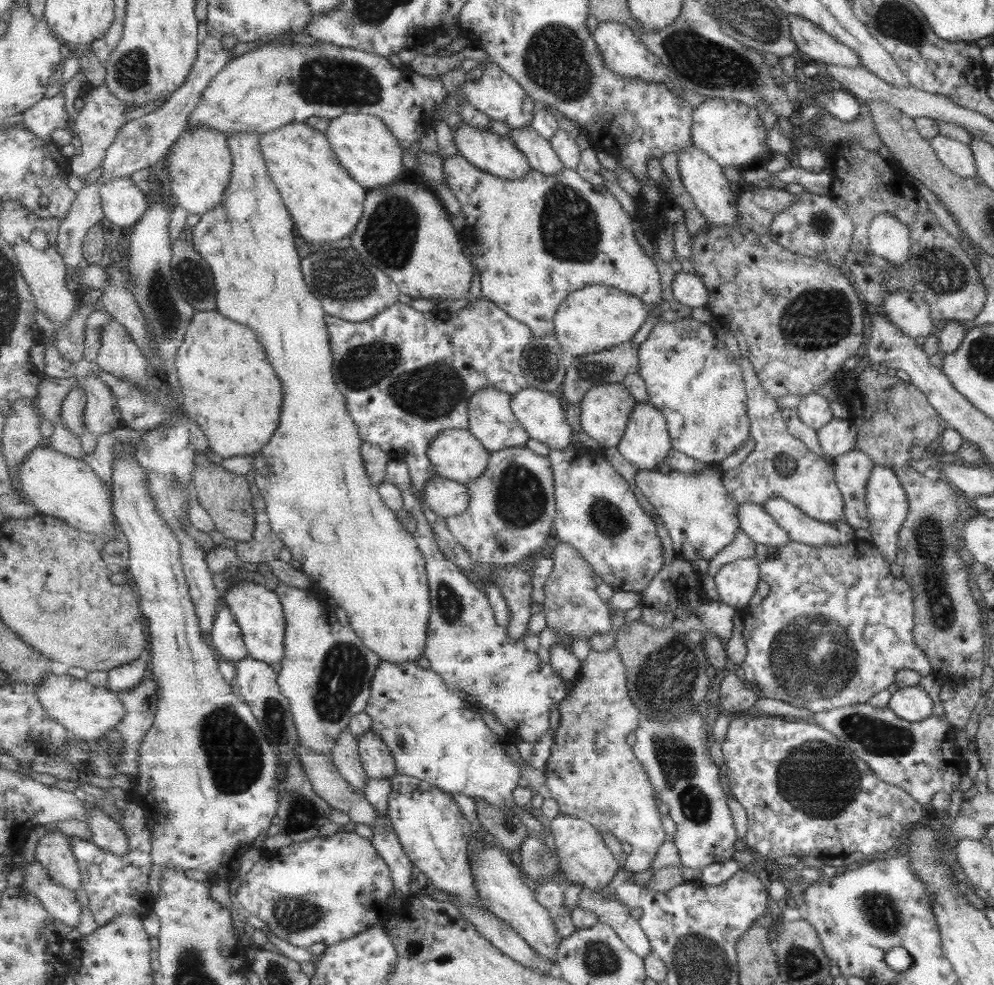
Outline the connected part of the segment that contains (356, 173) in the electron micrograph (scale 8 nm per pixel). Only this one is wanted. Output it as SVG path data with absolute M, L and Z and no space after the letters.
M366 113L344 114L331 120L327 134L343 166L369 190L398 183L411 172L404 166L406 148L400 145L382 117Z

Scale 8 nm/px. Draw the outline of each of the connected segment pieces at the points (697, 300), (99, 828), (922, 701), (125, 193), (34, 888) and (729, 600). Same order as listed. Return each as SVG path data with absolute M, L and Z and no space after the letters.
M677 273L673 281L673 292L679 302L692 309L704 307L708 302L708 289L696 273Z
M102 808L91 810L89 825L94 833L93 842L106 851L117 854L118 857L126 856L131 852L131 838L123 825L118 824Z
M919 686L898 689L889 700L889 707L894 714L907 722L921 722L929 718L932 716L932 706L934 701Z
M118 178L102 189L104 210L116 228L131 231L149 211L149 196L132 178Z
M38 860L23 870L24 883L22 885L42 900L54 918L73 927L81 925L84 906L76 898L75 890L70 890L56 882L49 870Z
M746 558L725 564L715 576L719 601L741 613L760 580L758 563L755 558Z

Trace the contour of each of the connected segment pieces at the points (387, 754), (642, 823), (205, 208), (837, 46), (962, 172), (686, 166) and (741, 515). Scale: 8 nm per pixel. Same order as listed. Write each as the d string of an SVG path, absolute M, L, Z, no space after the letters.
M375 730L361 738L359 751L371 778L393 779L399 772L399 764L391 746Z
M616 649L608 650L607 652L596 652L596 650L591 650L589 657L583 663L583 667L573 689L568 693L568 696L559 702L559 708L561 713L561 725L557 730L555 736L556 744L553 746L553 755L551 756L551 762L547 766L546 777L547 784L552 796L559 802L561 806L561 811L564 815L572 815L576 818L583 818L588 822L597 826L603 832L613 832L618 838L624 843L628 842L631 845L632 851L628 856L628 862L626 862L624 869L630 870L630 872L646 872L648 869L653 869L654 864L656 864L656 858L658 858L658 853L660 852L661 846L671 838L666 835L666 830L664 830L664 824L662 824L662 814L660 814L660 799L658 798L657 790L655 789L655 784L652 782L651 776L648 774L643 763L640 762L638 756L635 753L635 747L628 744L628 736L630 733L634 733L640 729L640 724L644 716L640 712L640 708L634 704L634 699L630 694L629 687L629 674L627 665L624 663L622 654Z
M208 126L187 130L169 155L170 186L178 204L190 214L200 216L219 207L234 178L236 166L229 136Z
M785 13L789 22L790 34L800 52L808 54L821 64L831 64L846 68L864 67L859 56L836 38L826 34L819 26L800 15Z
M941 135L929 142L940 163L953 174L962 178L977 177L976 161L970 146Z
M695 145L680 152L680 171L684 184L688 187L690 194L694 197L696 208L700 210L702 216L707 220L707 226L730 225L730 228L737 223L739 212L736 206L736 196L730 186L728 180L722 174L722 168L710 158L704 150L699 149Z
M763 503L740 504L737 517L739 526L756 544L778 547L791 541L788 533L765 511Z

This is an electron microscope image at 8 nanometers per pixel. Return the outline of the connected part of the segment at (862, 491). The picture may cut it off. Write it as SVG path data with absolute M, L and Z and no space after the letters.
M856 448L840 454L840 456L833 457L832 462L835 468L835 481L837 487L840 489L841 495L844 501L844 518L852 528L864 530L870 526L870 521L867 513L866 506L866 493L867 493L867 482L871 475L873 462L871 458L861 450Z

